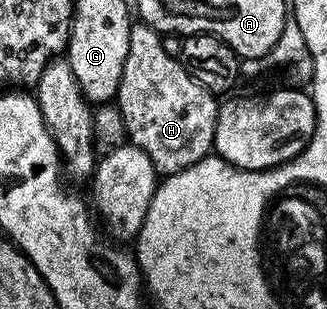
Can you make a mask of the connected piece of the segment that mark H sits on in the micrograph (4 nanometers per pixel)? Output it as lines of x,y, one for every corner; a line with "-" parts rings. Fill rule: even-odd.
130,24
127,59
123,63
123,79
119,79
115,108
123,115
128,144
139,147
158,174
168,175
210,156
219,101
183,68
178,58
163,51
161,39
162,34
150,25

